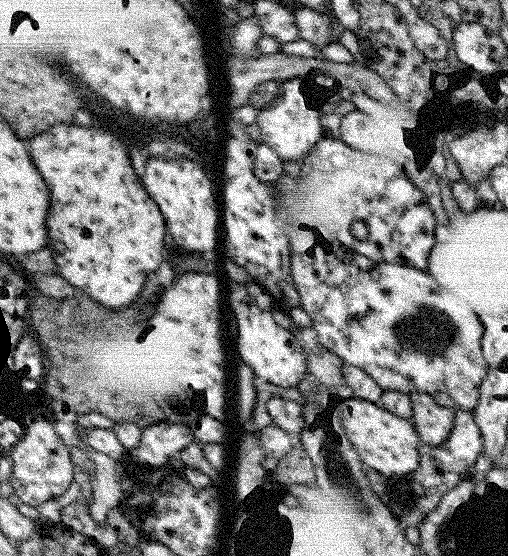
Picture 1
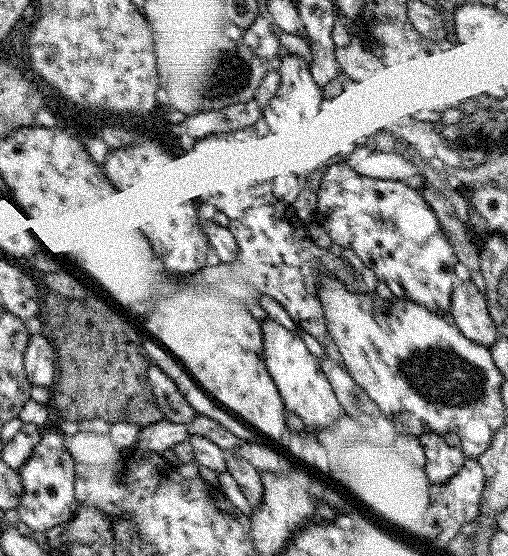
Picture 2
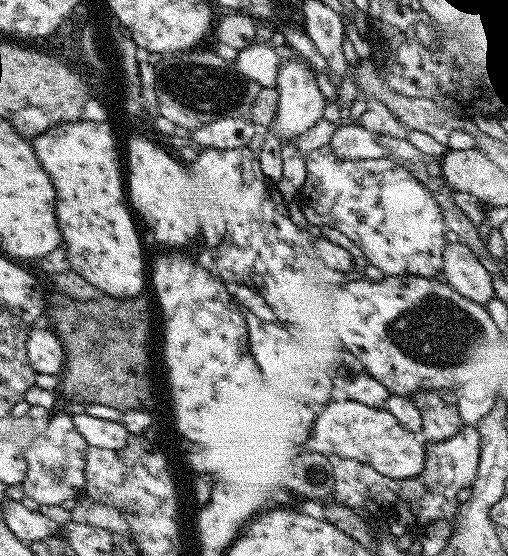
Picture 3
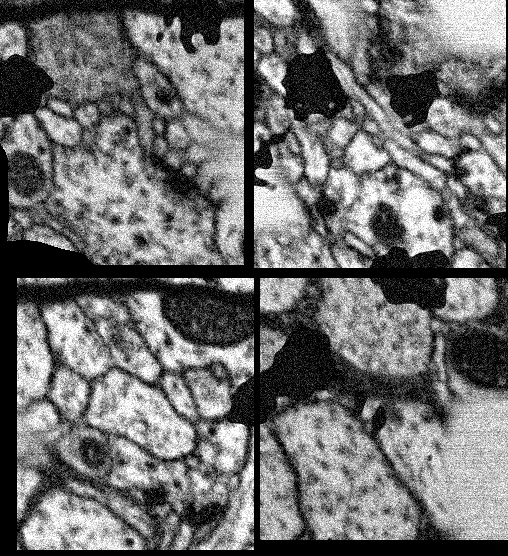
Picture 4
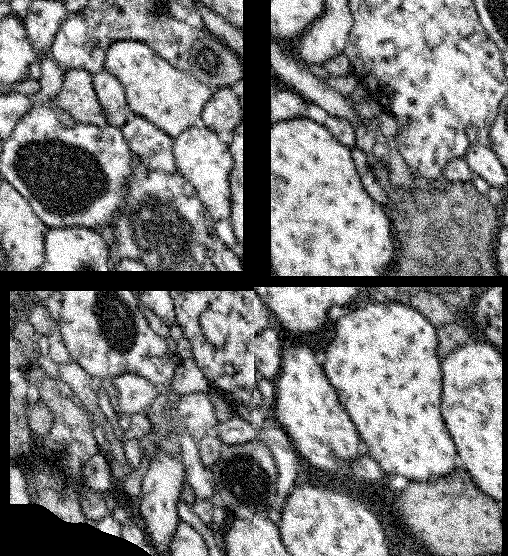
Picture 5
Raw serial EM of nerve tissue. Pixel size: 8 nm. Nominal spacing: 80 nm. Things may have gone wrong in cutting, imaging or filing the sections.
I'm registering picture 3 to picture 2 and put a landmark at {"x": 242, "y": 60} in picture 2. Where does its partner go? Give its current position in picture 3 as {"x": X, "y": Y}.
{"x": 235, "y": 74}

